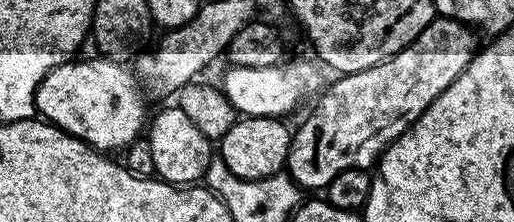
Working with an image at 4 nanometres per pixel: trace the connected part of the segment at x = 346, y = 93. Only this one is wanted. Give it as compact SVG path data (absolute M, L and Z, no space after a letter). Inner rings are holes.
M437 16L390 60L378 63L366 71L337 76L336 82L329 89L327 86L315 98L316 106L313 107L312 114L301 123L300 130L295 130L286 166L288 176L301 190L324 191L327 190L330 179L338 175L338 171L375 166L383 157L384 150L399 139L424 114L426 107L430 107L432 100L442 95L442 91L446 91L446 87L450 87L450 83L454 83L454 79L458 79L458 75L462 75L464 68L472 62L478 52L476 37L472 33L475 33L473 26L463 21Z

